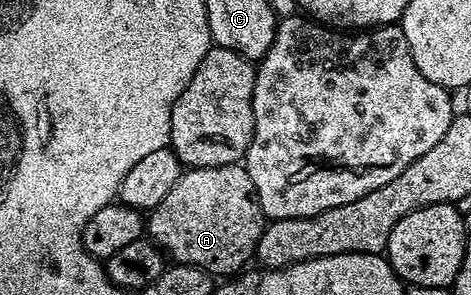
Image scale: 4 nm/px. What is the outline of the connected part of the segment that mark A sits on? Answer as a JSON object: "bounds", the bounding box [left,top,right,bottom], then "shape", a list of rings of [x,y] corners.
{"bounds":[148,164,264,276],"shape":[[[242,164],[187,169],[180,180],[172,184],[168,196],[164,196],[164,200],[160,200],[160,204],[156,204],[148,214],[149,237],[177,265],[195,266],[215,276],[237,275],[247,265],[245,262],[255,257],[263,225],[264,215],[258,203],[256,188],[252,184],[252,176],[248,176]]]}

